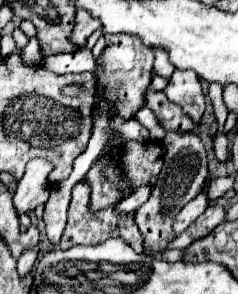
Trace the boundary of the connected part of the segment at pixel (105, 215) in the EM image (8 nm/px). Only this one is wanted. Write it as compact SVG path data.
M84 181L76 183L72 189L68 223L66 223L64 235L60 239L60 247L70 249L70 245L98 245L98 243L108 241L108 239L124 239L136 253L142 253L142 235L132 221L134 213L116 213L114 207L102 209L98 213L90 213L88 211L88 197L90 197L90 187Z

